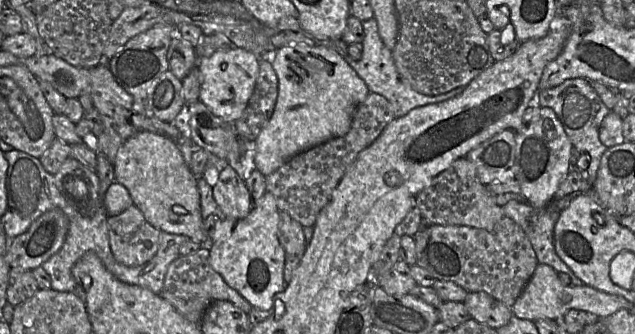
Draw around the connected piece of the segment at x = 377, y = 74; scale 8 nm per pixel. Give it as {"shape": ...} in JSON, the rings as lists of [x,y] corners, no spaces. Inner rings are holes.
{"shape":[[[373,17],[367,21],[363,21],[362,24],[364,28],[364,39],[362,42],[363,51],[361,59],[354,60],[350,56],[343,58],[346,59],[345,61],[365,82],[370,92],[380,94],[390,102],[395,118],[403,117],[413,108],[443,102],[462,93],[465,87],[458,87],[447,93],[434,96],[424,95],[414,90],[399,74],[392,57],[392,50],[386,47],[379,35],[376,19]]]}

